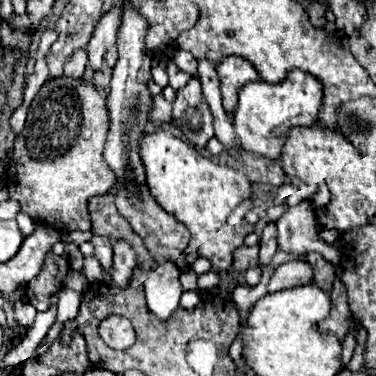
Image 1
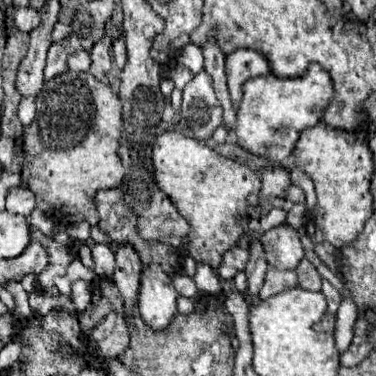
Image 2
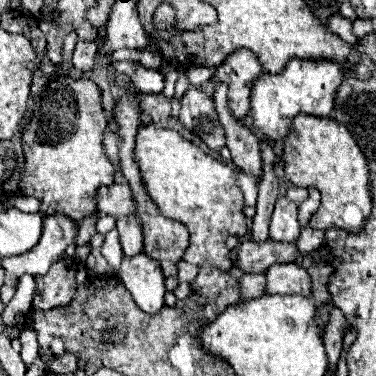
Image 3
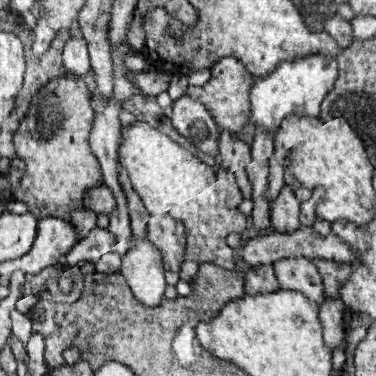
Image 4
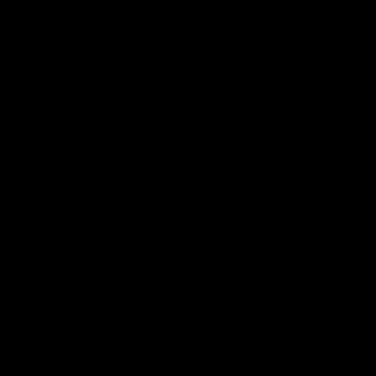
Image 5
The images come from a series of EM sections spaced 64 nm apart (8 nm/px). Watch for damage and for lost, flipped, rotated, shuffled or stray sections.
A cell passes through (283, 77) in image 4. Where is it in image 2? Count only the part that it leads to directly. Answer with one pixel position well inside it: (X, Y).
(273, 111)

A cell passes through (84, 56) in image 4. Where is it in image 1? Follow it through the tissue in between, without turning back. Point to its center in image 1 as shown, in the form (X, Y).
(76, 66)

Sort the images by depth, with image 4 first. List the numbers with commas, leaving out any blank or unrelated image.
4, 3, 1, 2

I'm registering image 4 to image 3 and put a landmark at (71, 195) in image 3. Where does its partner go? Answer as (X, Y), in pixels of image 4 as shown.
(63, 200)

